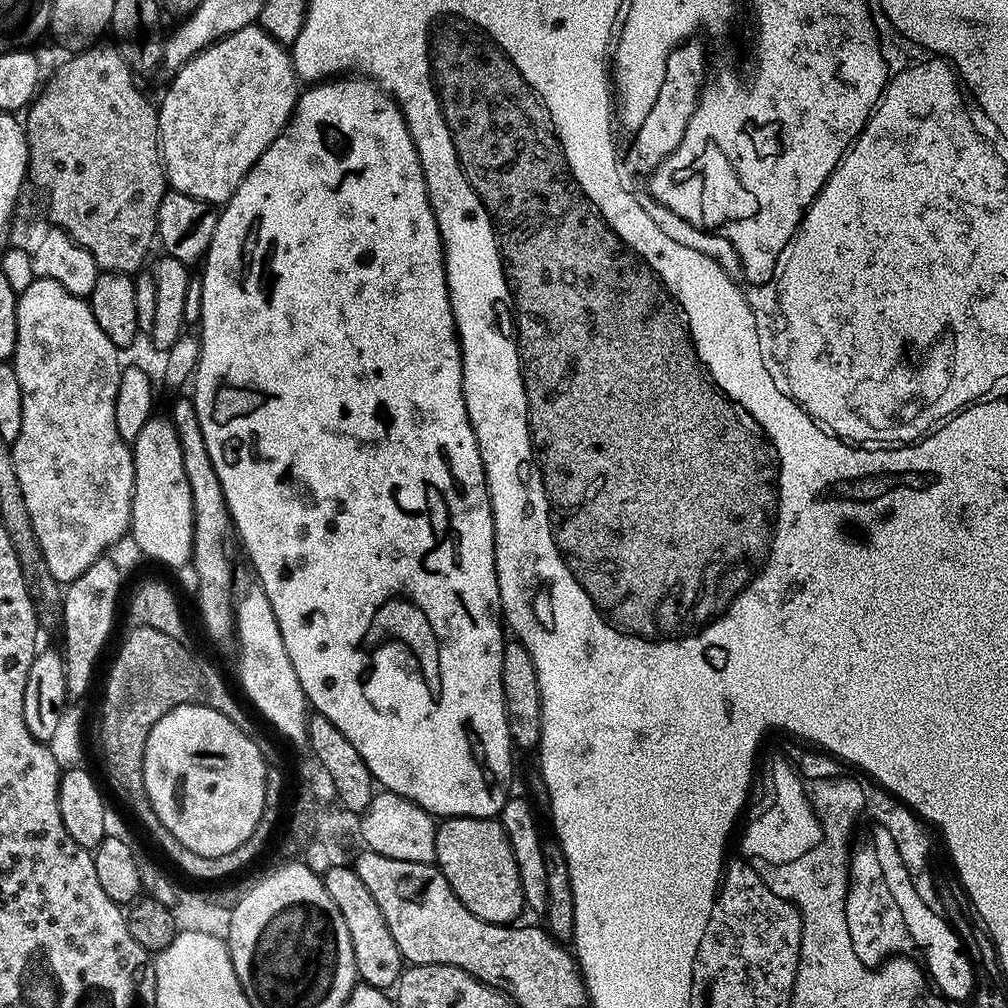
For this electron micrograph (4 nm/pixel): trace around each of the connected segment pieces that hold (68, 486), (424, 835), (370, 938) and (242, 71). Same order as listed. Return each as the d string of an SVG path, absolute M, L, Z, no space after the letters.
M34 279L24 292L17 295L16 304L17 344L10 363L18 374L18 386L22 386L22 430L18 430L18 438L11 445L14 470L18 470L18 483L22 486L22 494L26 498L26 510L30 510L30 522L34 522L34 534L38 534L38 546L42 546L42 558L46 558L46 566L50 566L53 578L60 585L67 586L82 574L86 574L86 570L90 570L90 566L94 566L94 562L107 553L104 551L114 547L123 536L127 537L131 529L135 464L133 449L122 439L116 426L116 391L120 382L118 365L116 366L118 349L110 342L110 338L106 338L106 334L102 334L102 326L94 322L94 314L87 299L62 290L58 282Z
M380 790L372 797L368 811L360 816L359 838L364 839L363 847L370 851L376 851L386 858L401 859L402 862L418 862L431 864L435 861L434 838L436 837L437 821L424 808L419 808L414 802L402 798L398 794L387 790Z
M340 862L333 863L332 868L322 875L322 879L326 886L326 894L334 898L334 906L338 906L338 914L342 914L346 922L346 930L350 934L350 942L354 950L357 977L372 987L391 989L399 980L400 973L404 971L406 961L399 952L393 935L390 934L390 929L374 896L370 894L370 890L366 888L354 868L347 863L346 865Z
M259 26L243 28L222 37L221 40L216 40L209 48L203 48L196 55L191 56L185 64L175 69L173 76L176 77L169 82L168 89L164 92L164 97L158 100L160 154L164 161L164 171L169 185L175 191L182 194L190 194L194 198L206 201L207 204L213 206L223 205L232 197L234 190L238 190L242 178L246 178L246 174L254 166L254 162L258 162L258 158L262 158L262 154L268 149L270 142L274 142L274 138L278 138L281 132L284 131L284 127L288 125L288 119L292 116L292 111L296 109L298 77L295 68L292 66L292 57L289 49L285 45L278 43L274 38L270 38L270 34L266 34L264 29Z

